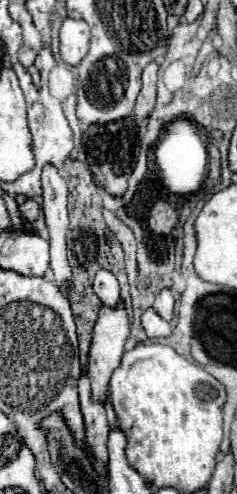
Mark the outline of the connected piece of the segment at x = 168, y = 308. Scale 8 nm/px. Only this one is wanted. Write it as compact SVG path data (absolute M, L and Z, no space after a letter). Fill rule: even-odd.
M162 289L152 307L164 321L172 321L174 317L174 295L168 289Z

